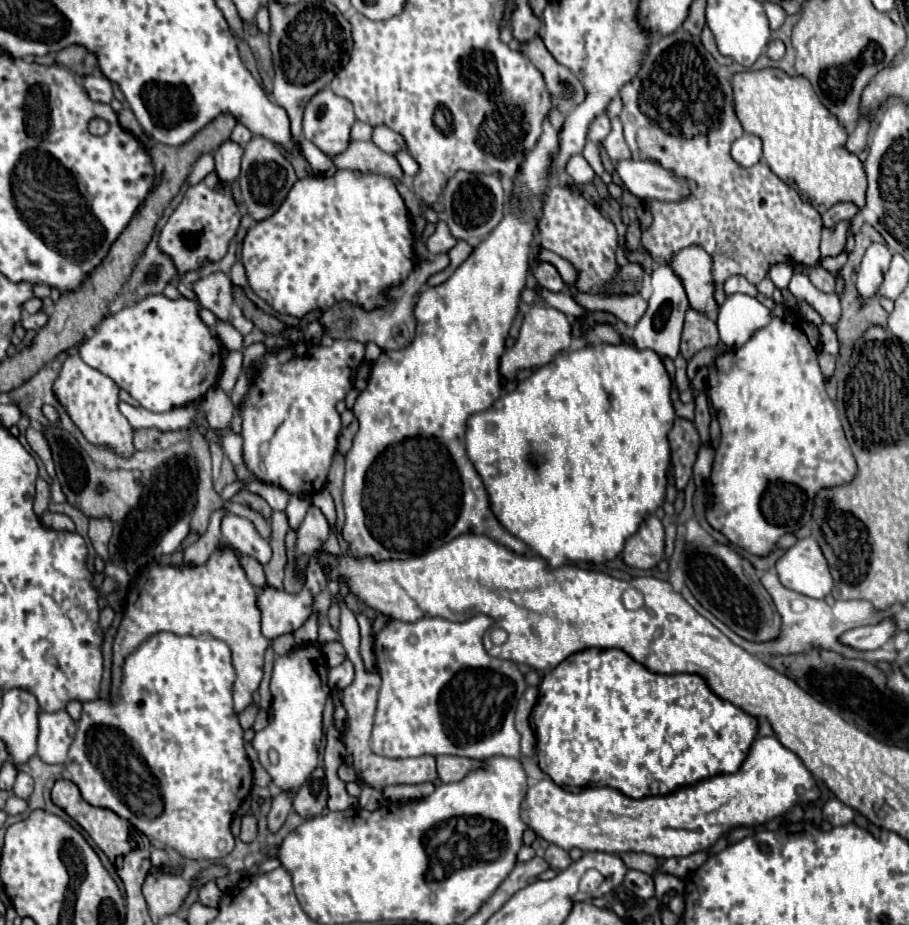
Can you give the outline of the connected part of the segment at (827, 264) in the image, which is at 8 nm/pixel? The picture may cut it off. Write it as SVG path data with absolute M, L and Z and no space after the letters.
M842 253L842 255L838 255L838 257L828 257L828 259L822 261L822 267L824 267L826 271L840 271L840 269L844 267L846 259L848 259L846 253Z

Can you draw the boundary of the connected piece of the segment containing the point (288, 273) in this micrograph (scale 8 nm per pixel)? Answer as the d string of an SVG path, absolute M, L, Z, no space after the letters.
M338 169L334 177L312 175L300 179L290 189L284 205L268 221L260 221L248 229L242 263L254 293L284 315L304 317L308 311L328 309L328 305L342 299L372 301L372 297L380 297L384 285L400 281L416 265L408 207L390 177Z

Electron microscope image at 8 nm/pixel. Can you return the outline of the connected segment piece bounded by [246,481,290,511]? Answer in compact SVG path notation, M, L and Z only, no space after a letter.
M246 481L246 483L248 483L248 489L252 493L258 493L258 495L264 497L273 511L280 510L282 506L283 510L285 510L290 497L288 492L282 491L280 487L266 485L266 483L258 483L258 481Z

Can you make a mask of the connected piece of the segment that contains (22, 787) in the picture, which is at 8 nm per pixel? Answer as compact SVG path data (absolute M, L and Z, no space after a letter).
M18 771L16 783L14 783L14 795L20 797L20 799L28 799L32 795L32 789L34 789L32 777L28 773L24 773L24 771Z

